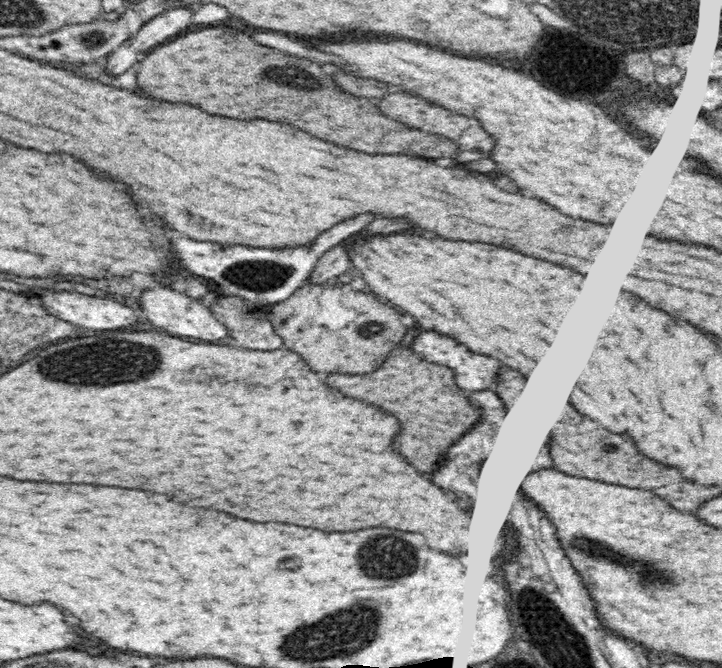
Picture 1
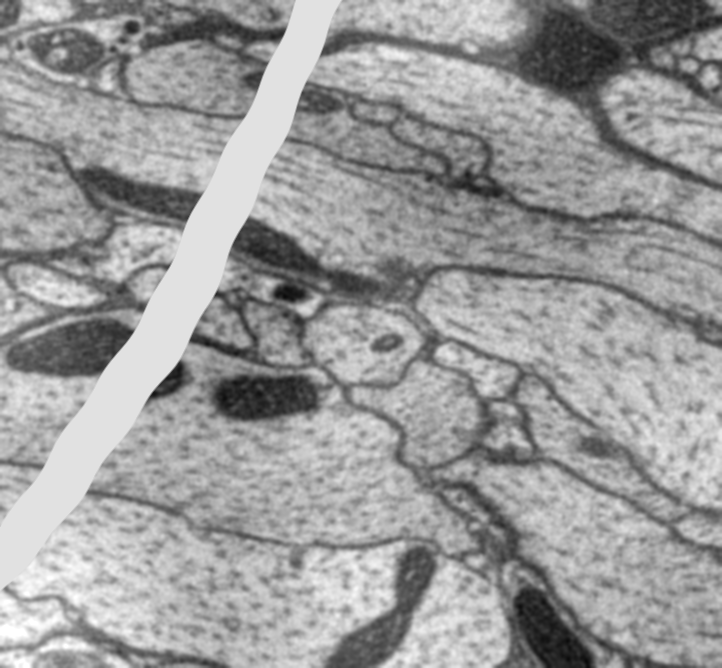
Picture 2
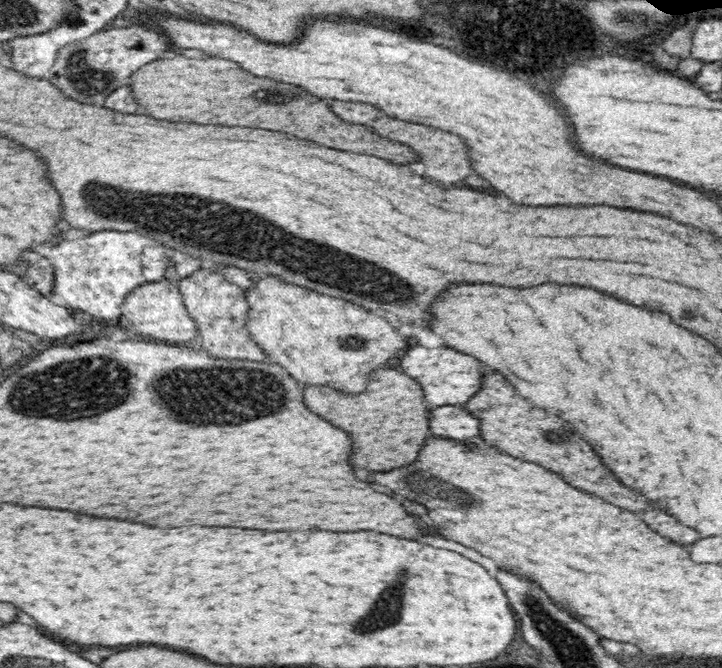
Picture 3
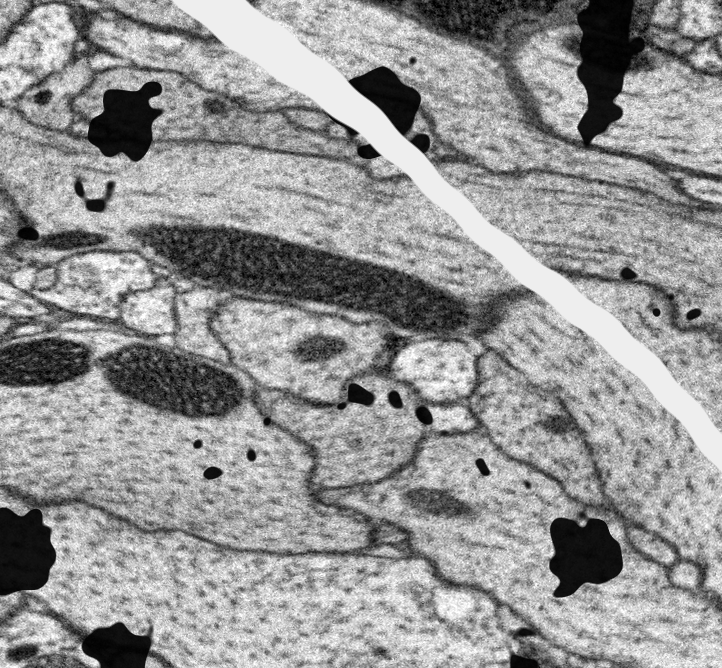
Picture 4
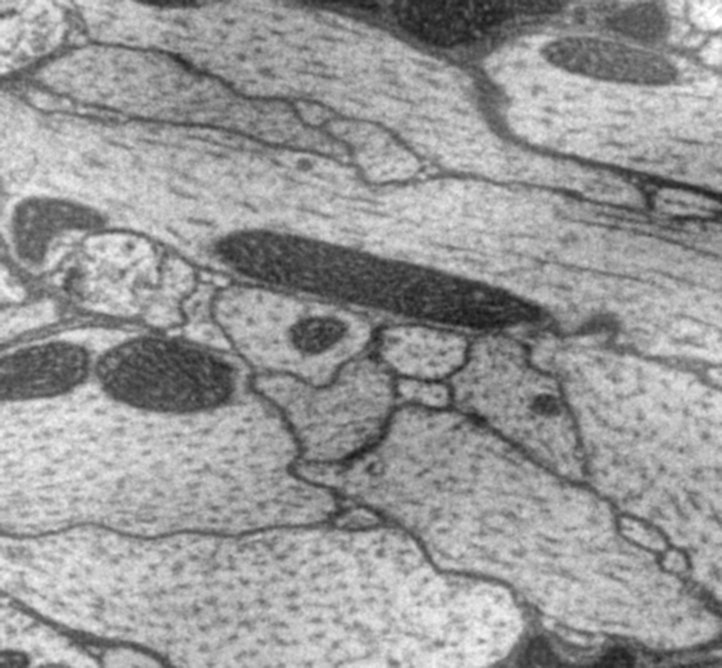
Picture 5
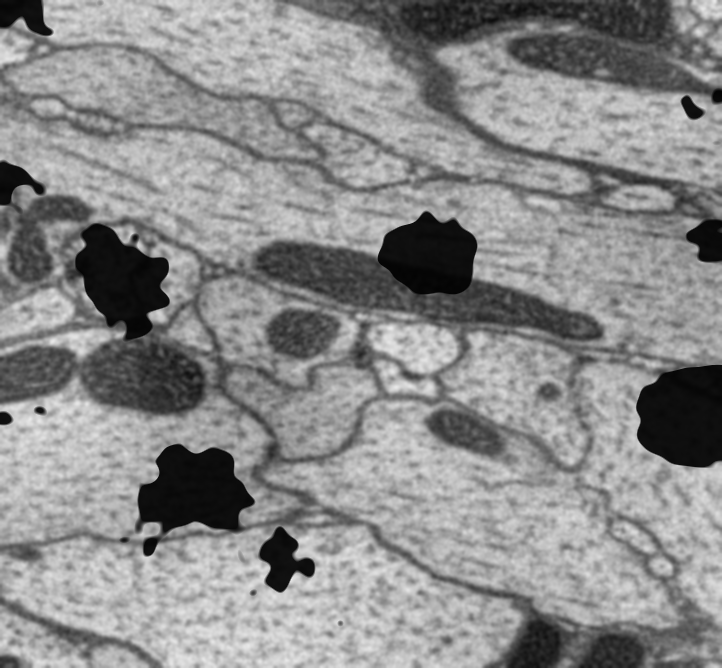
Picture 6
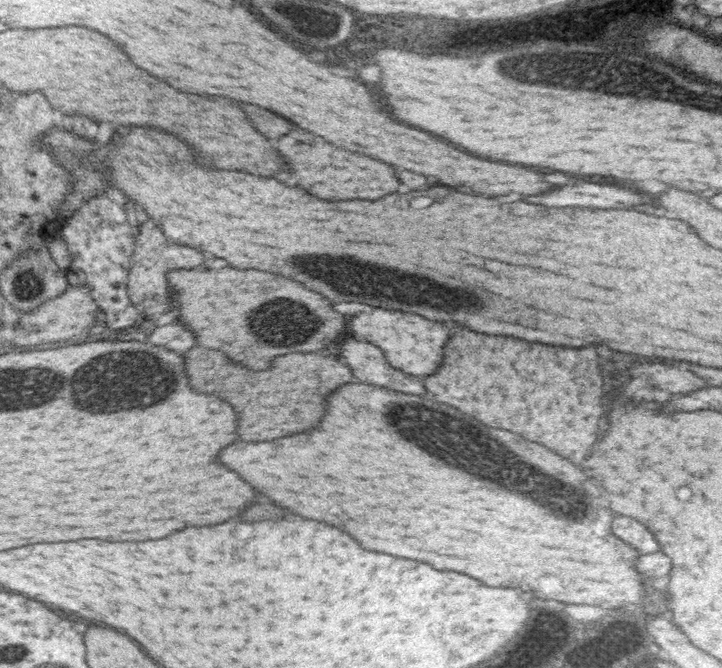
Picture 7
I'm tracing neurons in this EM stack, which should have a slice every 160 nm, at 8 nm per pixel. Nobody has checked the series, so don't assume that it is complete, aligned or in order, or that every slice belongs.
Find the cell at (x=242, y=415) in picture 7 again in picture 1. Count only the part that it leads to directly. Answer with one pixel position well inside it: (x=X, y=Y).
(x=432, y=412)

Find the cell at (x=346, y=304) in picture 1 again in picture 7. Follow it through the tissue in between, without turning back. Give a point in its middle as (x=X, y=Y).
(x=258, y=316)

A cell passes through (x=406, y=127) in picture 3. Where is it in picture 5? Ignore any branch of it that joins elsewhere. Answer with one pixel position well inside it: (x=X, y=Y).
(x=377, y=152)

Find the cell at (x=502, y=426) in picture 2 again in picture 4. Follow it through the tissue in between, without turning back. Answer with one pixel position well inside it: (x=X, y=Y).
(x=455, y=418)

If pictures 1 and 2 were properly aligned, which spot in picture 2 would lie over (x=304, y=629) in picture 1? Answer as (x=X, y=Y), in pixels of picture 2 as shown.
(x=318, y=645)

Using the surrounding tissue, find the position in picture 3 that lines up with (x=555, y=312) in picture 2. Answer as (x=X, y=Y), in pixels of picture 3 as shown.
(x=549, y=315)

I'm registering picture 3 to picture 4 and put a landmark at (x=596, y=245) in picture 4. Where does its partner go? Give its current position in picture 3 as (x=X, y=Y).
(x=601, y=271)

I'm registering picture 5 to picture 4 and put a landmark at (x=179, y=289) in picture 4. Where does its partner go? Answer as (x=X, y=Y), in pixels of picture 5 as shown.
(x=195, y=279)

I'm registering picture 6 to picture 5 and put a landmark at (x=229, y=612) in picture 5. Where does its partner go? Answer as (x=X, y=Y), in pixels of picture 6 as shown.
(x=229, y=612)

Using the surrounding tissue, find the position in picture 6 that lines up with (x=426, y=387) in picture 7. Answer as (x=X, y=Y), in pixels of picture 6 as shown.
(x=429, y=380)

